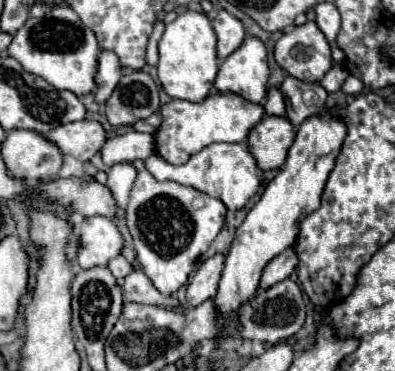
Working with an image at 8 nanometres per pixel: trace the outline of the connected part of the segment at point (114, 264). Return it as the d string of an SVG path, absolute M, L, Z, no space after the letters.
M116 256L108 262L108 270L116 276L116 278L124 278L130 272L130 264L126 262L124 256Z

